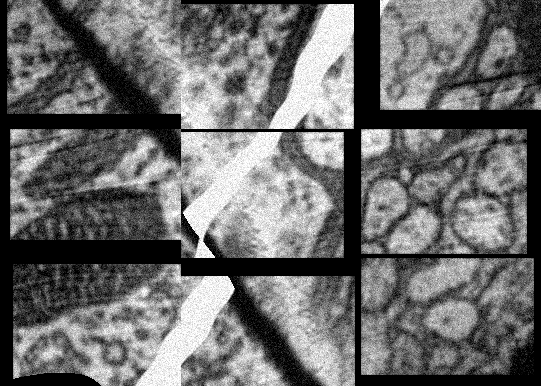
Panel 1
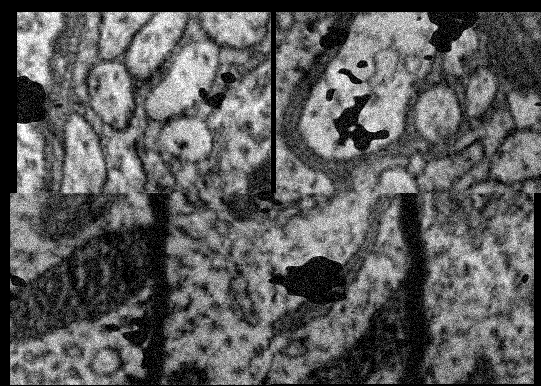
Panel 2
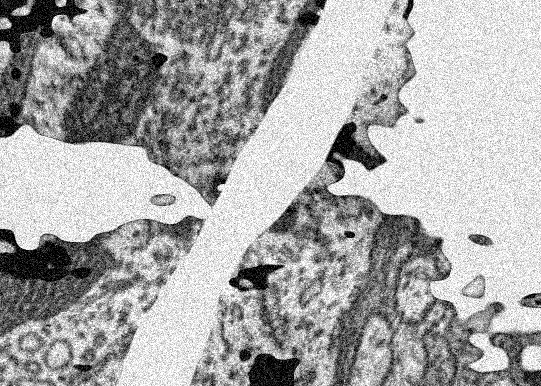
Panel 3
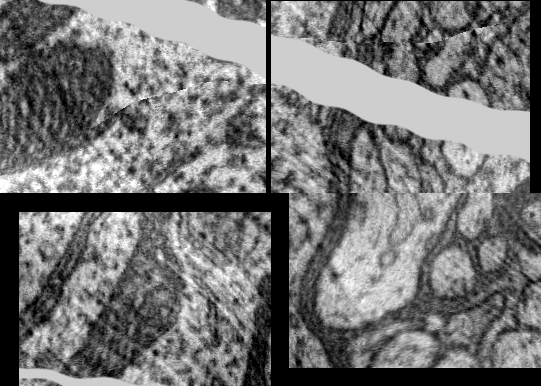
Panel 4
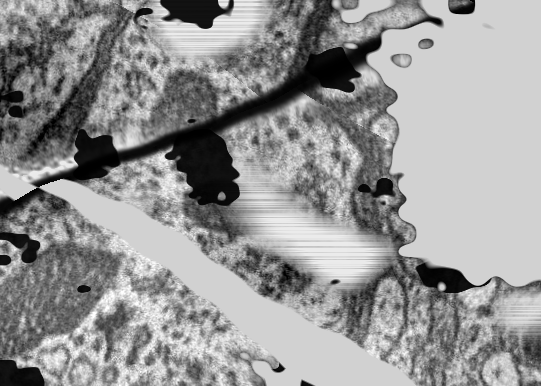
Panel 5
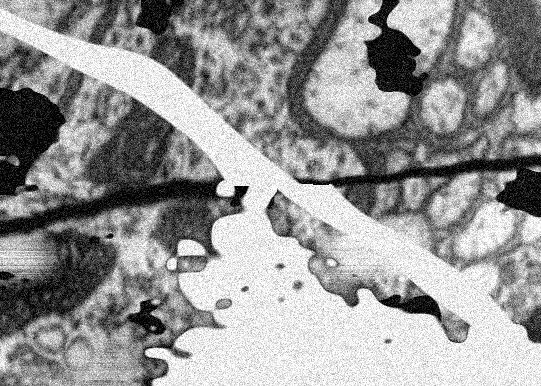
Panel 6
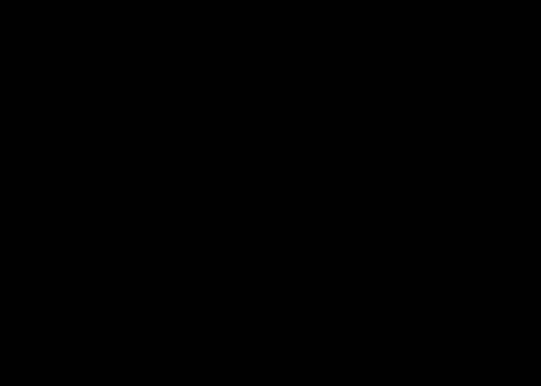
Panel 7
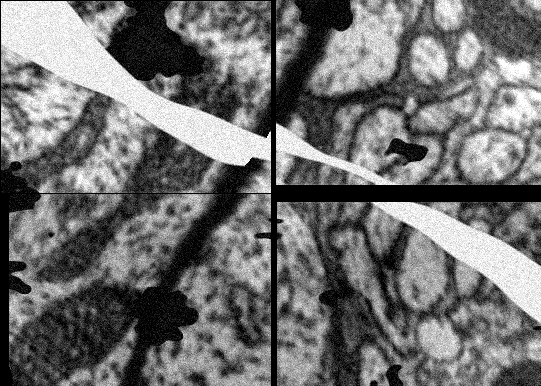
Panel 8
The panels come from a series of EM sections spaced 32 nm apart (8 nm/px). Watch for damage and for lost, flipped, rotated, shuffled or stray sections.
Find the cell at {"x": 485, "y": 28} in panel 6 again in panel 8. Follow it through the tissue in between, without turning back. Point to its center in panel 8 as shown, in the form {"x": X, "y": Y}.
{"x": 449, "y": 8}

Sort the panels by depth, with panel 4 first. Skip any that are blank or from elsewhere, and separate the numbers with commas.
4, 1, 2, 3, 8, 6, 5

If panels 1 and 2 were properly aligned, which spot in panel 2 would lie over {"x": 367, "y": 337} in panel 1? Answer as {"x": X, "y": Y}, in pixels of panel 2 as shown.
{"x": 120, "y": 152}

